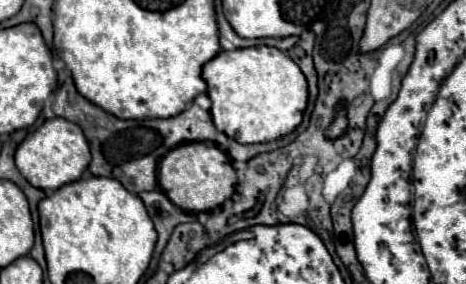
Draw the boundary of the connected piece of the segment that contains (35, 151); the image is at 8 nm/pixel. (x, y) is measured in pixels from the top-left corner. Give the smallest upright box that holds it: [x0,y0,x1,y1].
[16,117,90,189]

